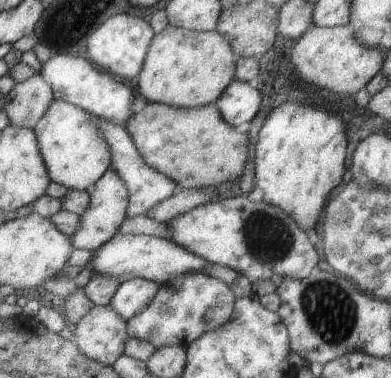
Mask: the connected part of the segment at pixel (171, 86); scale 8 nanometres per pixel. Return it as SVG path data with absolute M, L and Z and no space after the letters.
M168 24L152 38L144 59L138 91L148 102L179 108L197 108L215 102L234 80L239 57L225 35L216 30L197 32Z

